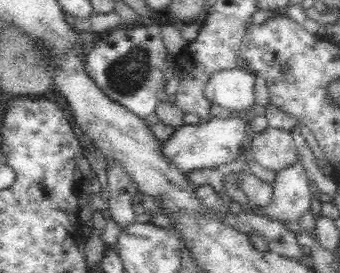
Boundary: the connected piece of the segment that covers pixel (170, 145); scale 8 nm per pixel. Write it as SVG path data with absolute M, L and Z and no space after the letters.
M215 117L202 123L183 124L174 128L167 140L161 141L161 150L159 151L163 152L163 156L167 156L167 161L173 163L175 167L179 168L179 171L187 173L201 168L215 168L216 166L225 164L225 162L231 162L239 154L239 148L244 148L246 156L248 156L249 172L257 178L272 184L276 179L276 171L269 171L263 168L251 156L251 140L245 137L245 131L243 131L247 128L248 121L251 121L251 119L239 120L239 118L223 119Z

